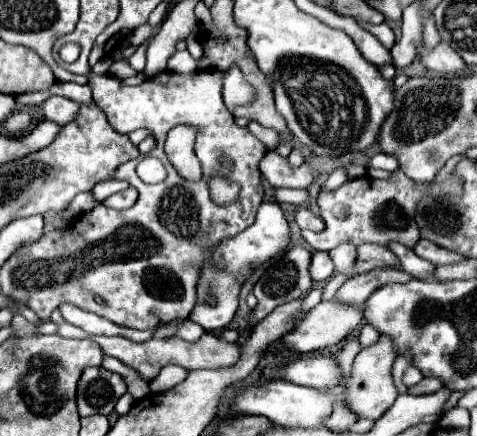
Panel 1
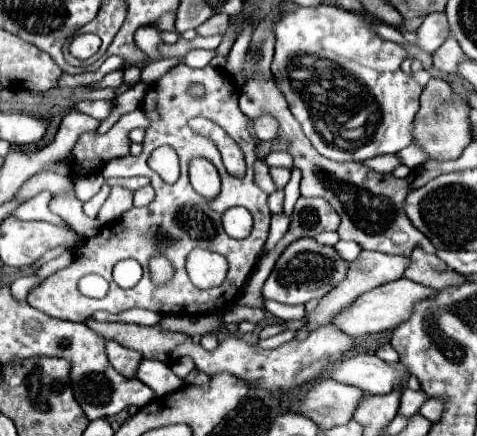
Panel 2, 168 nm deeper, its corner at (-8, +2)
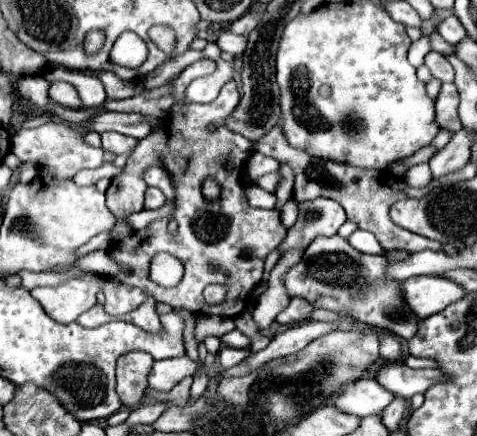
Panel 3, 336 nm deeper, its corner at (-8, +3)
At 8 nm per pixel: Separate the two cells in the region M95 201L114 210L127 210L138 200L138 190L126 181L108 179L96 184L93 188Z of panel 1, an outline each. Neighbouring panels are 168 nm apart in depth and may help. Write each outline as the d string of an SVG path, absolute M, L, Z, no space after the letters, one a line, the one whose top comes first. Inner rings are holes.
M108 179L96 184L92 193L93 197L95 197L95 201L103 203L103 201L112 196L112 194L123 192L128 189L128 187L130 187L130 184L126 181Z
M130 186L123 192L117 192L116 194L112 194L109 198L106 198L102 206L114 210L127 210L134 206L134 203L138 200L138 195L137 188Z

